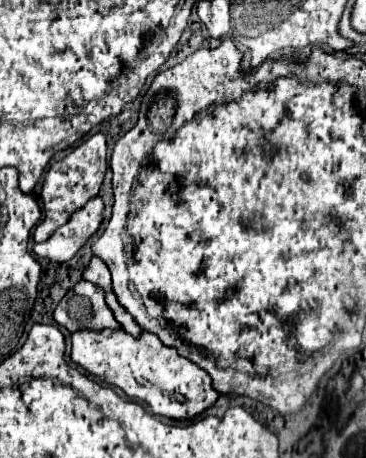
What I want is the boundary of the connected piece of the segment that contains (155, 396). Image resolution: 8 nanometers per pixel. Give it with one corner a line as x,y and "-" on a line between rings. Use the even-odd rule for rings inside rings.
80,331
72,335
72,361
92,375
100,377
108,385
120,387
128,397
146,403
153,414
164,415
170,419
194,419
202,411
214,405
220,393
212,387
210,375
200,369
190,359
178,355
174,347
166,347
160,339
148,331
144,331
138,339
124,331
-
164,389
182,393
186,403
178,403
176,399
164,395

